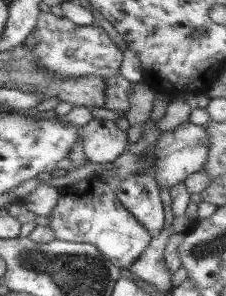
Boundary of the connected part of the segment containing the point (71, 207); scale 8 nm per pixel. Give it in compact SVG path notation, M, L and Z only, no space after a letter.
M93 175L57 189L57 200L47 216L55 240L92 244L118 269L127 269L151 241L151 235L115 196L114 184L105 178Z

